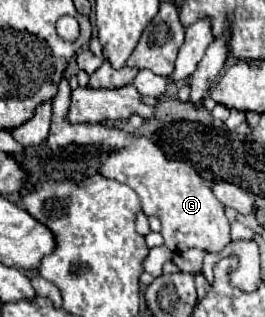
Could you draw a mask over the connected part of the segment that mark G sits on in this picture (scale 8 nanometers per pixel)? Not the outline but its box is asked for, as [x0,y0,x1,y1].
[47,78,231,252]

